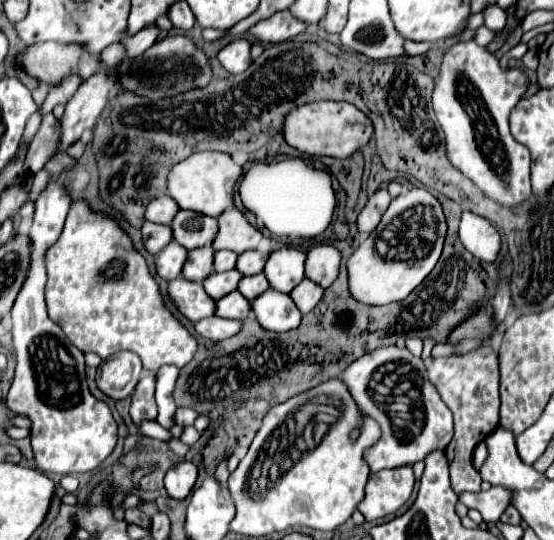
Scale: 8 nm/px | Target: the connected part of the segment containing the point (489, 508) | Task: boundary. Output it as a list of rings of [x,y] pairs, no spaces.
[[[492,487],[490,491],[478,491],[478,493],[464,491],[458,495],[458,499],[468,509],[478,509],[486,523],[496,523],[502,511],[510,505],[510,493],[508,489],[502,487]]]

